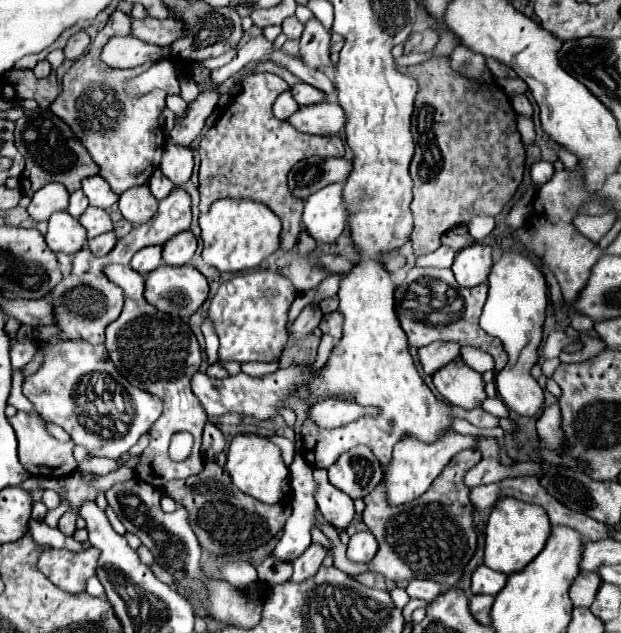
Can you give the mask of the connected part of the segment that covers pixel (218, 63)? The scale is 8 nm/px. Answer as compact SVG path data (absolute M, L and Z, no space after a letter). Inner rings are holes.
M233 48L233 50L229 50L227 54L223 54L223 56L219 56L219 58L209 58L209 60L205 60L203 64L209 68L209 70L215 70L215 68L221 68L223 64L227 64L227 62L231 62L233 58L235 58L235 54L237 54L237 48Z

